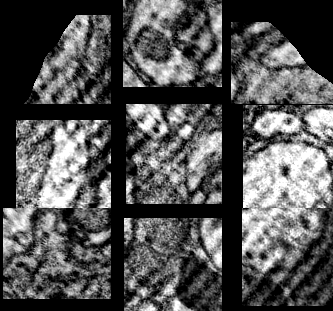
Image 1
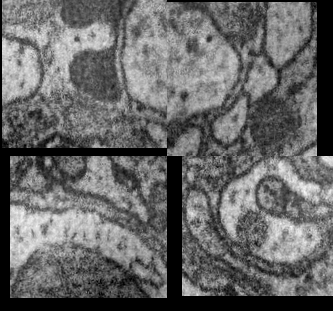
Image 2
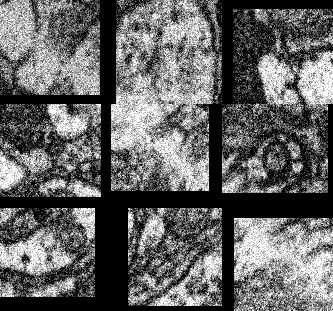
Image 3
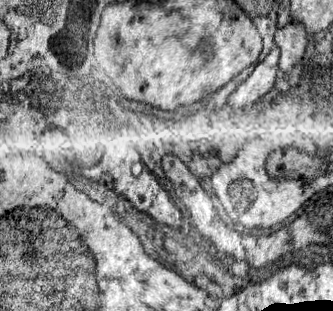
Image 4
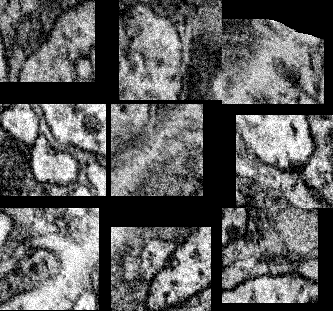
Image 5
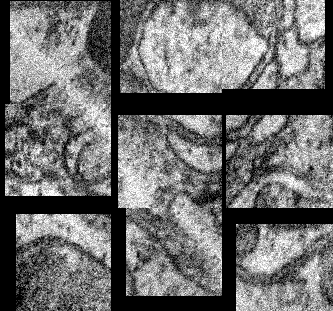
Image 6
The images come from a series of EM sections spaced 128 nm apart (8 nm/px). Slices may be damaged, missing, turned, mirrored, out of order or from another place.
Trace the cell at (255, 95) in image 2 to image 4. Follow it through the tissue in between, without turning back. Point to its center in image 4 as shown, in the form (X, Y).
(293, 41)

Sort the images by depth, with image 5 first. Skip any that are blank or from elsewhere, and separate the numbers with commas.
5, 3, 2, 1, 6, 4

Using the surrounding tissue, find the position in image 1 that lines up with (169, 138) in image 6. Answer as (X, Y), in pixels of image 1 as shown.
(196, 187)

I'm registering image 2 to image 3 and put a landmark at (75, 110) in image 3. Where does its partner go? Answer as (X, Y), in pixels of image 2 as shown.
(217, 123)

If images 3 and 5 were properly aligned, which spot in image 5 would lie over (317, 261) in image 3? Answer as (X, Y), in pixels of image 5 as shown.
(237, 285)

